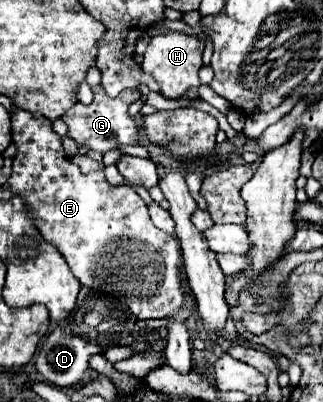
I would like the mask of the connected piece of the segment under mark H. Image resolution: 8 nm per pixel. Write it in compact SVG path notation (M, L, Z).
M167 32L167 34L151 38L151 42L143 54L145 60L143 60L141 68L155 76L155 80L161 86L161 94L165 98L177 100L177 98L185 96L191 88L199 88L199 84L201 84L199 68L203 66L203 62L201 62L203 48L205 48L205 44L195 36L187 36L181 32Z

